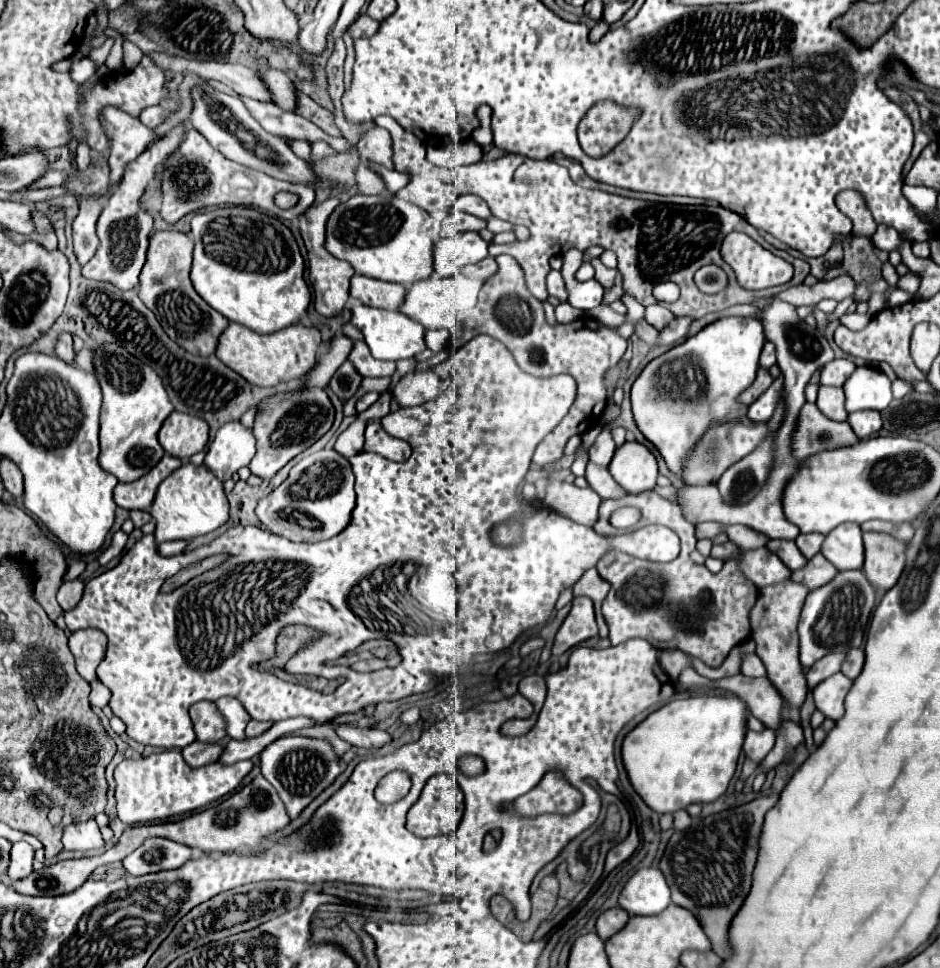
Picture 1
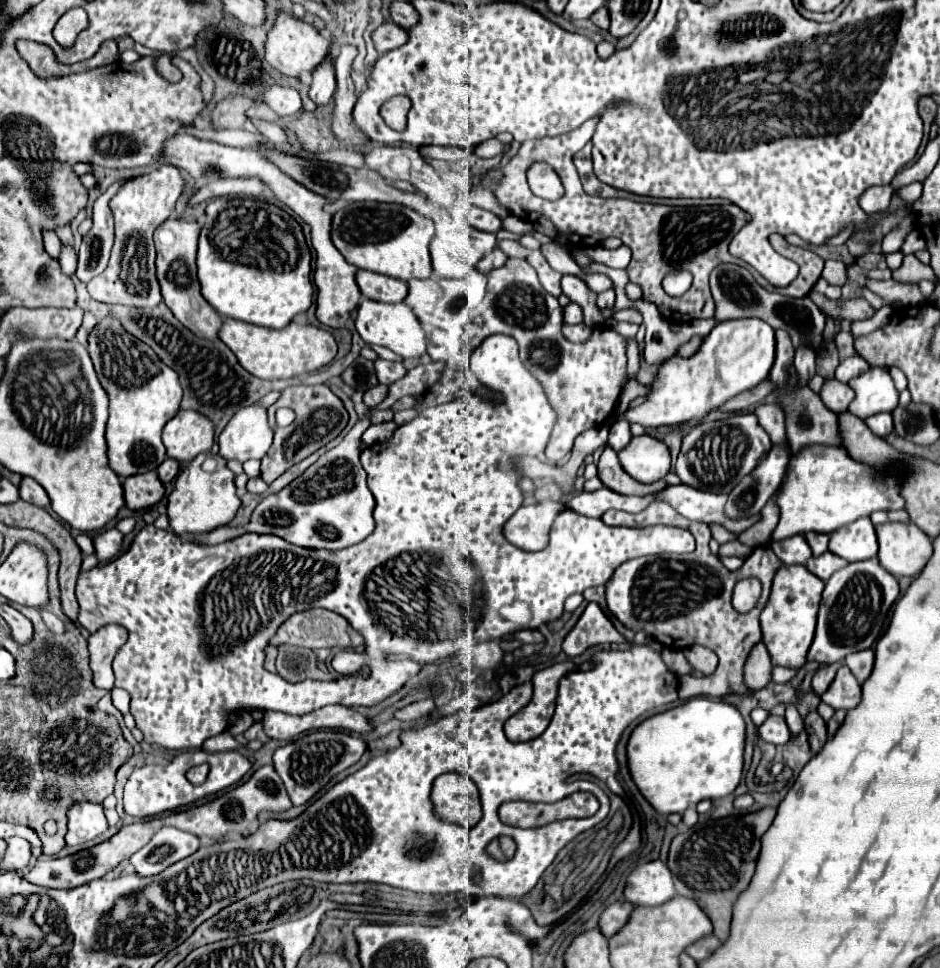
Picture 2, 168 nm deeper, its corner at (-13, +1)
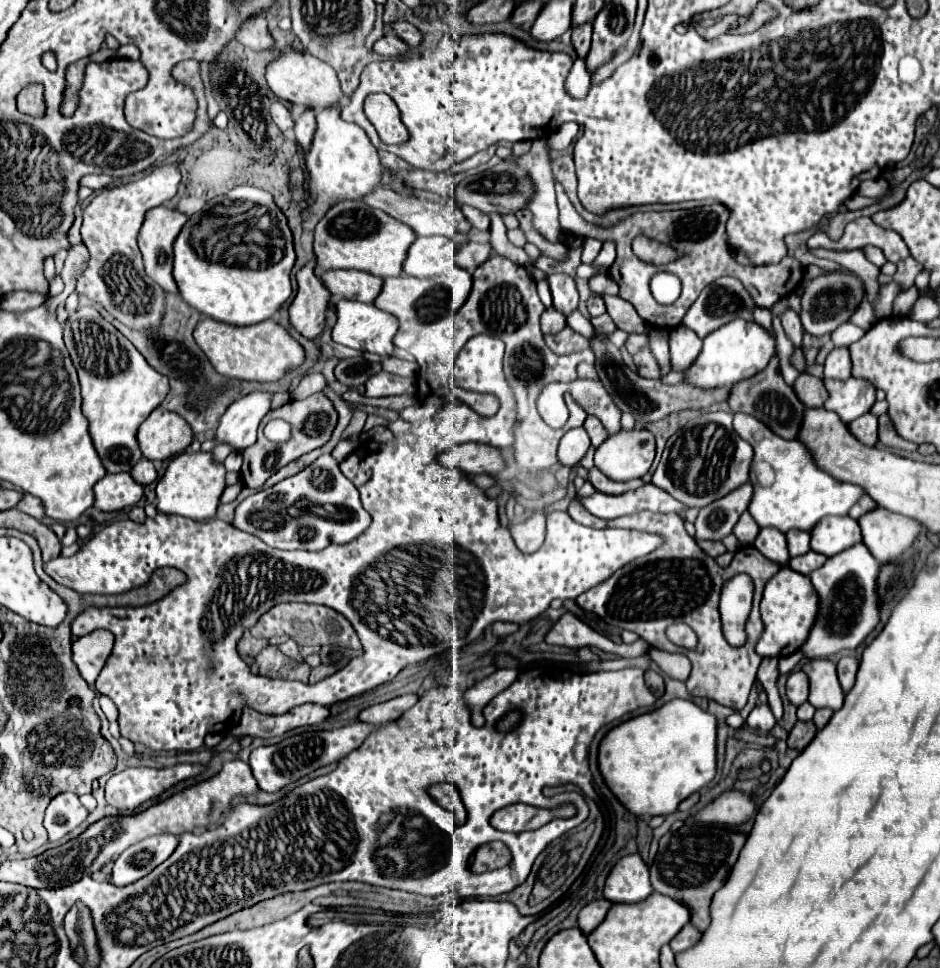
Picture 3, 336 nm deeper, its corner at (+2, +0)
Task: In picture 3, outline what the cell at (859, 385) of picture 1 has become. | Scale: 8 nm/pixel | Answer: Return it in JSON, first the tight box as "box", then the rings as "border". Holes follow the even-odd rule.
{"box":[824,379,876,423],"border":[[[826,379],[824,383],[830,393],[824,407],[838,413],[844,423],[850,423],[868,413],[876,401],[876,387],[866,379]]]}

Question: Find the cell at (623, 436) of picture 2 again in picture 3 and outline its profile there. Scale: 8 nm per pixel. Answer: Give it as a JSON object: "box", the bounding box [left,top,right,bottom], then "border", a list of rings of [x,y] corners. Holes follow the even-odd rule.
{"box":[568,379,620,435],"border":[[[576,379],[568,385],[568,391],[588,411],[588,415],[596,415],[602,421],[608,435],[616,435],[620,431],[620,409],[612,403],[612,397],[604,391],[600,381]]]}

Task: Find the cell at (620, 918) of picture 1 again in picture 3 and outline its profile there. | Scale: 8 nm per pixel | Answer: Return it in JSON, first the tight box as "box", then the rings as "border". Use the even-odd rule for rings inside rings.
{"box":[578,899,612,935],"border":[[[596,899],[590,901],[578,915],[578,925],[584,931],[584,935],[590,935],[606,917],[606,913],[610,911],[612,903],[608,899]]]}

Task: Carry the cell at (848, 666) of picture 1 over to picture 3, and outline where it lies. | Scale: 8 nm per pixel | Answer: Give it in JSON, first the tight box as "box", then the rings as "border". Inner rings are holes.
{"box":[836,657,858,693],"border":[[[842,657],[836,667],[838,667],[838,679],[842,683],[842,689],[844,693],[850,691],[850,687],[854,685],[854,679],[856,679],[856,671],[858,671],[858,659],[856,657]]]}

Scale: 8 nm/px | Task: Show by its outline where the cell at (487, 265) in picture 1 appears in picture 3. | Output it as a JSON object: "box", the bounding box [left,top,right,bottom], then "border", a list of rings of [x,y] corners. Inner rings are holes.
{"box":[456,241,492,273],"border":[[[468,241],[462,251],[456,255],[456,263],[466,269],[468,273],[472,273],[476,267],[480,267],[488,257],[492,255],[492,245],[490,243],[474,243]]]}

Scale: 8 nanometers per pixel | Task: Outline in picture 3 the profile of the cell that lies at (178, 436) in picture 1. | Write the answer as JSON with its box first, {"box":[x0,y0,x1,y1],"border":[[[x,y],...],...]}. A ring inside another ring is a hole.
{"box":[138,407,194,461],"border":[[[162,407],[152,411],[152,417],[148,417],[138,431],[140,449],[150,461],[164,461],[184,453],[192,439],[194,435],[188,421]]]}

